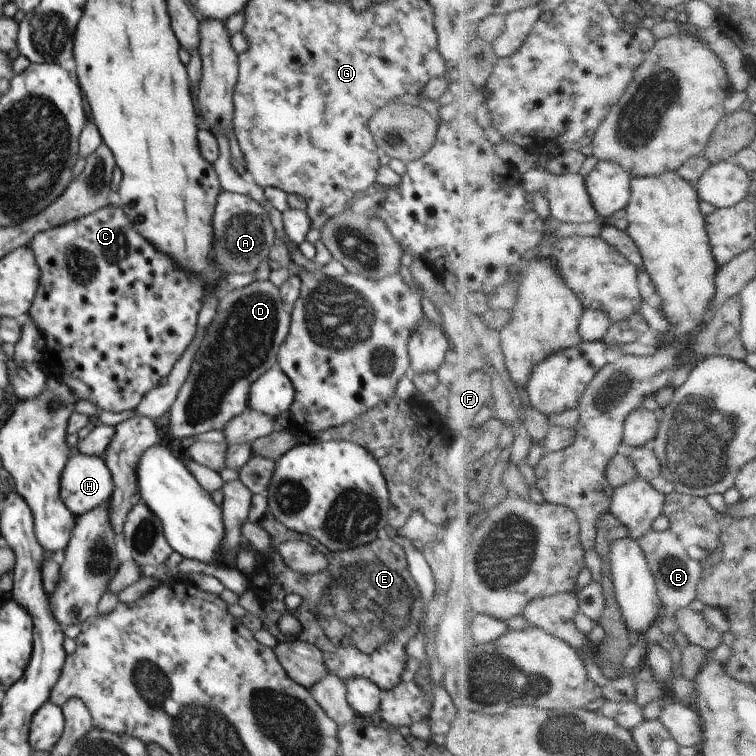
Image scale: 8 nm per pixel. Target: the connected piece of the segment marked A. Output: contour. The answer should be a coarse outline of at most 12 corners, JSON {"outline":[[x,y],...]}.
{"outline":[[222,190],[209,258],[253,274],[274,249],[267,208]]}

